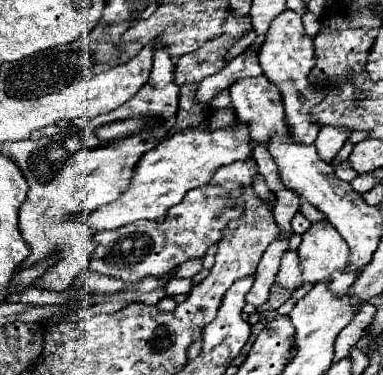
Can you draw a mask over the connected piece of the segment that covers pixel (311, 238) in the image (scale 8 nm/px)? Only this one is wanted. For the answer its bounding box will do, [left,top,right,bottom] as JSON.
[297,220,357,294]

